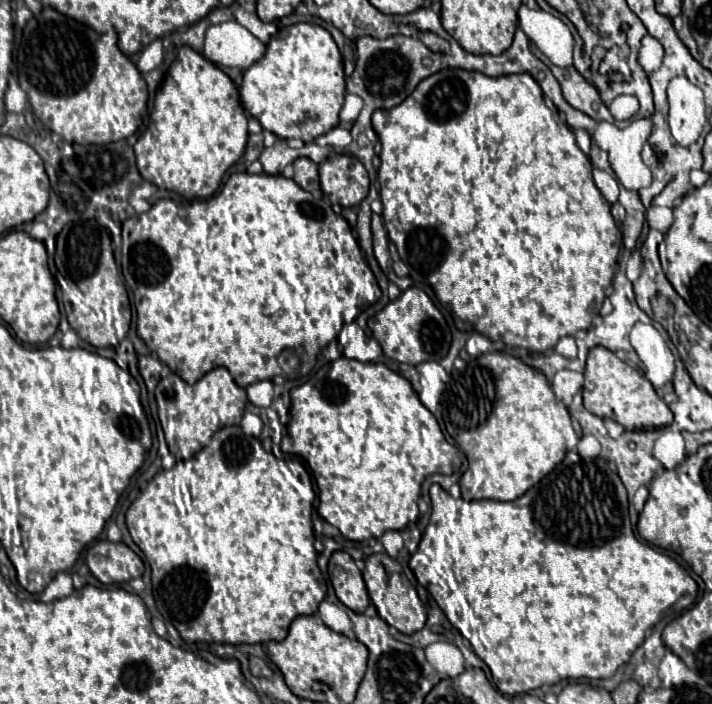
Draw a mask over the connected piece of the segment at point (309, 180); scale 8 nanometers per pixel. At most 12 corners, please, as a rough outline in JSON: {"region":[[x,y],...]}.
{"region":[[306,157],[294,161],[294,181],[318,191],[318,165]]}

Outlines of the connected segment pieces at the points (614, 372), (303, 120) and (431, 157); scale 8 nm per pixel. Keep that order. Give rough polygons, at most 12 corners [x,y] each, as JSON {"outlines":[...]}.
{"outlines":[[[606,347],[588,351],[584,407],[624,429],[672,421],[650,381]],[[296,23],[242,73],[262,129],[310,143],[338,125],[332,35]],[[528,73],[372,115],[402,261],[492,341],[588,329],[622,233]]]}

